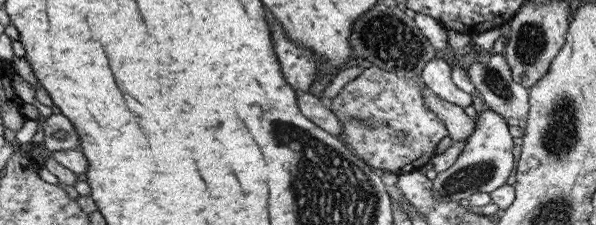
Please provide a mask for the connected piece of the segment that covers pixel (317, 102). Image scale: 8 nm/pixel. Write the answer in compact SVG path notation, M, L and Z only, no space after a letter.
M298 93L295 99L297 99L295 103L298 104L303 117L309 119L311 123L326 133L338 137L341 133L341 123L337 121L334 113L327 108L326 103L309 93Z

